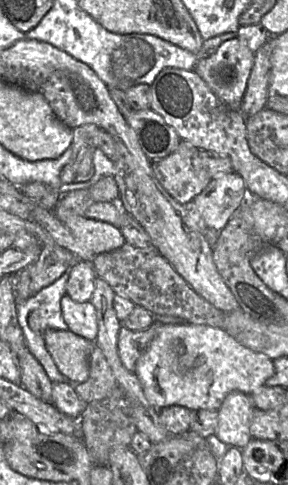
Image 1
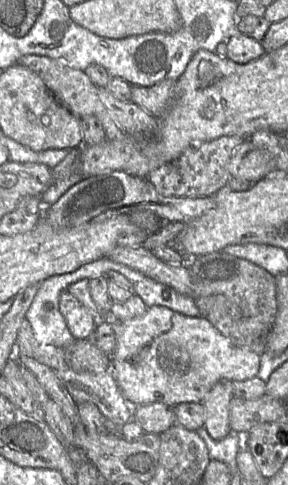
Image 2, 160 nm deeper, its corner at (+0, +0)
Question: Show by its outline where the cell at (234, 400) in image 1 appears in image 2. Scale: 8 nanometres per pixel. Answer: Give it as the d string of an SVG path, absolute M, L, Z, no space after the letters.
M221 379L213 385L201 402L205 409L204 427L214 440L221 440L232 431L229 404L233 397L232 382Z

